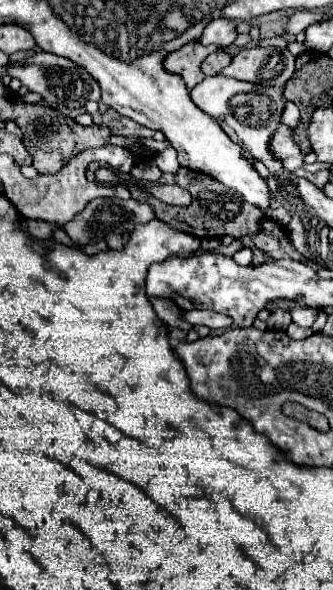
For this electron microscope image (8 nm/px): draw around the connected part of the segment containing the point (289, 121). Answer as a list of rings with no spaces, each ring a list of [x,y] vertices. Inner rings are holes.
[[[287,102],[285,106],[285,112],[281,116],[281,122],[291,126],[291,128],[297,128],[301,124],[301,118],[299,118],[299,108],[293,104],[293,102]]]

